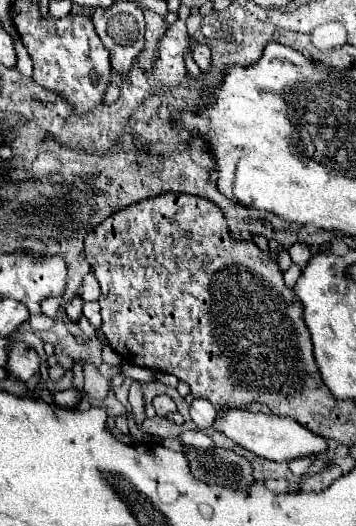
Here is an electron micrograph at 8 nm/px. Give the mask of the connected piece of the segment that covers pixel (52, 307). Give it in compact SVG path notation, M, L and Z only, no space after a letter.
M52 298L52 300L46 300L42 302L42 312L50 318L56 318L58 312L60 312L60 304L62 304L62 298Z

